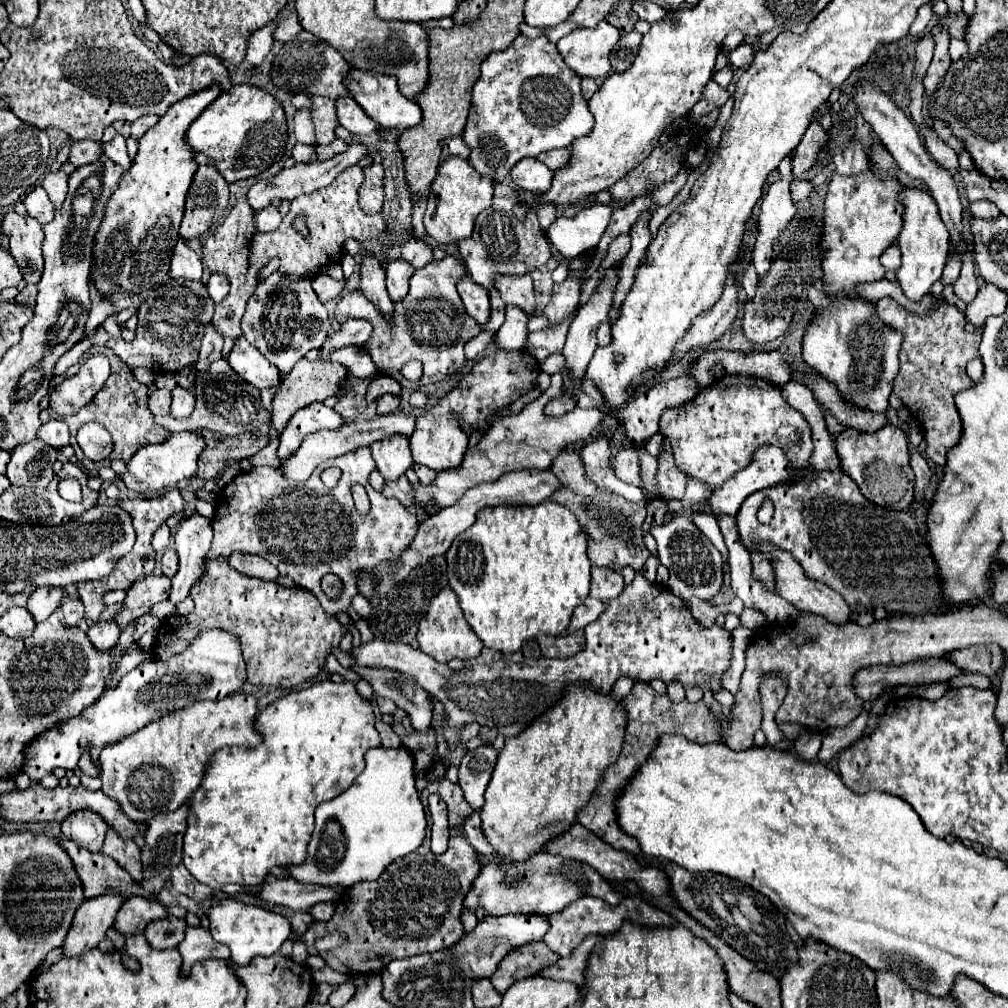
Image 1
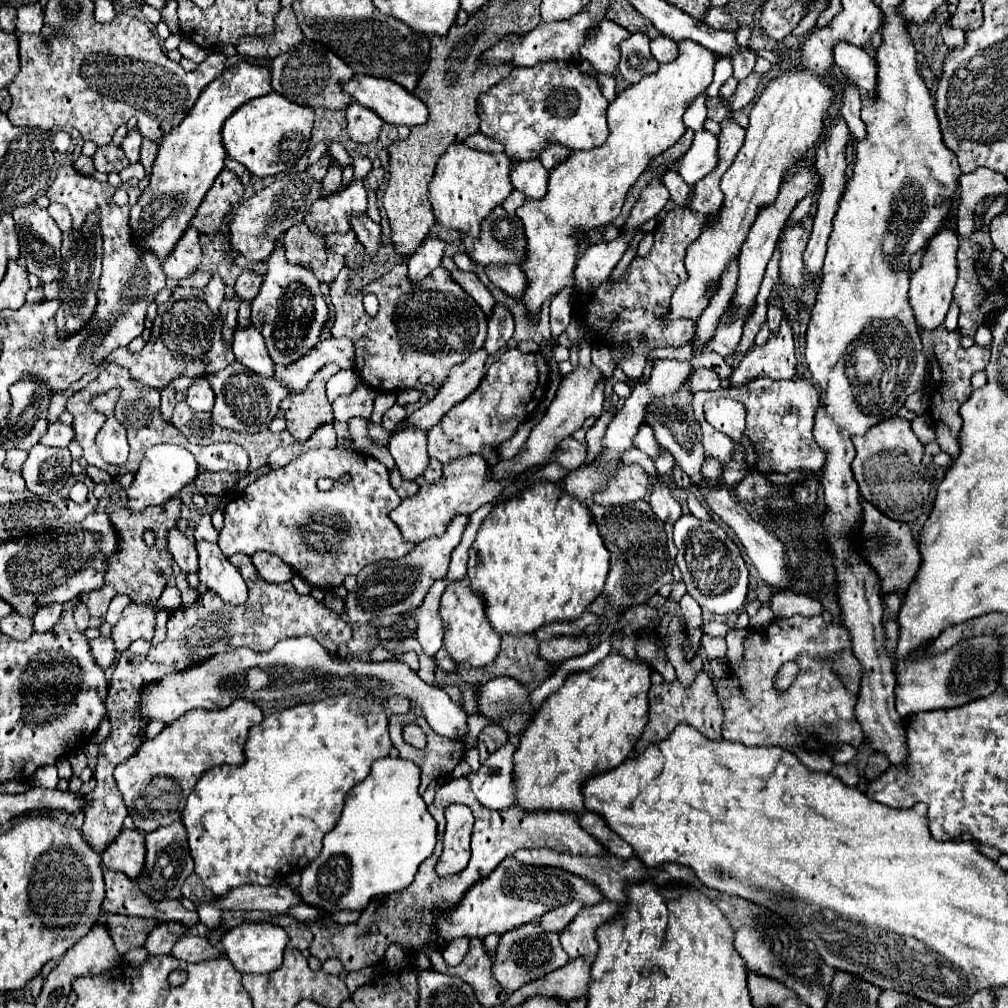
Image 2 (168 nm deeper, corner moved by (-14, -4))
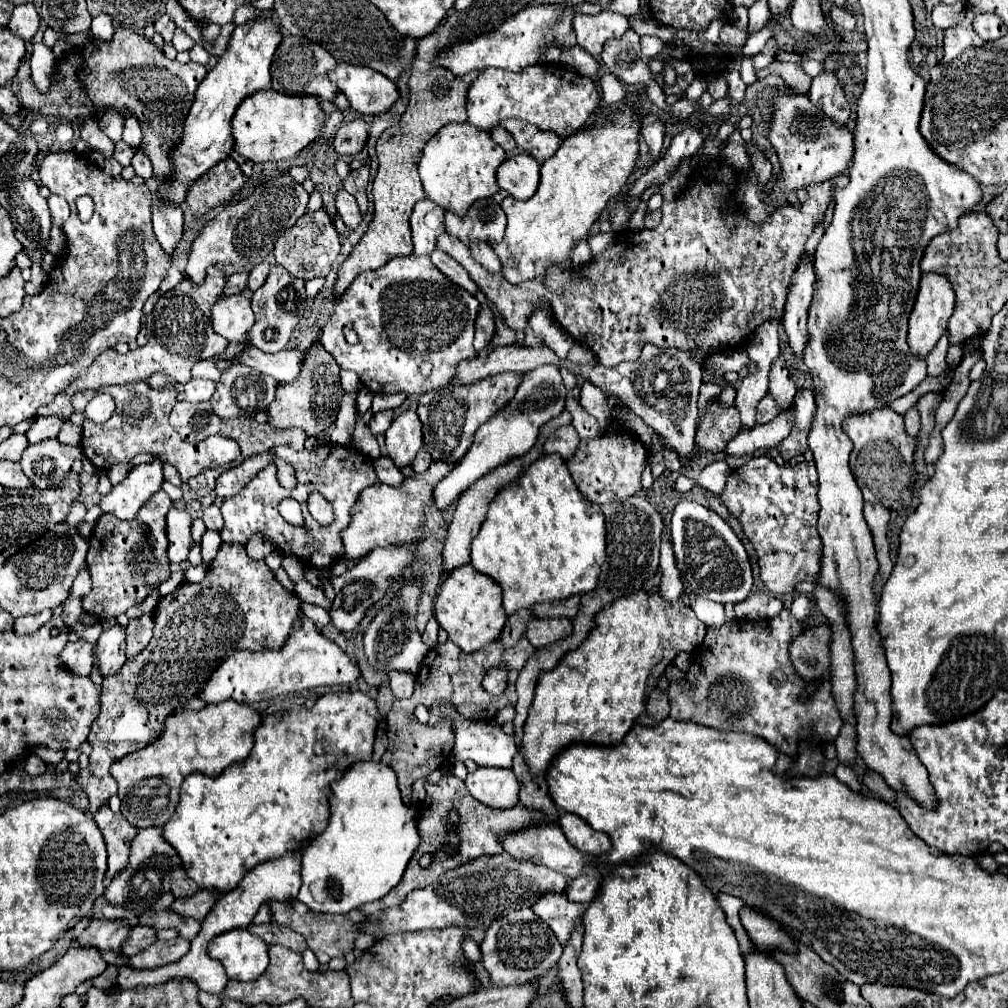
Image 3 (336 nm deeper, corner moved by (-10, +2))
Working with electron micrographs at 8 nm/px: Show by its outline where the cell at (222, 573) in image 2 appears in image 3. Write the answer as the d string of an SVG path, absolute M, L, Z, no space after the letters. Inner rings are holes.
M206 531L204 537L202 537L202 543L200 543L200 549L202 549L202 565L204 567L210 567L210 563L214 561L214 557L218 553L218 545L222 545L220 533L218 531Z

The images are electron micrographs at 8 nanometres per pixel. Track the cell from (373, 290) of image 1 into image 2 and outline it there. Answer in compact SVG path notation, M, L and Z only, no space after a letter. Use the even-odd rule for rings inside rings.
M354 215L352 231L356 233L356 239L364 245L366 253L374 255L378 251L378 247L380 247L380 225L374 223L368 215Z

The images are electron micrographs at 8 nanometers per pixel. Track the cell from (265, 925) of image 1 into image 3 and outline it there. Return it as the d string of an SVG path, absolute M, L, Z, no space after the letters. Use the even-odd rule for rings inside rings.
M232 929L214 937L208 951L210 957L222 961L230 979L240 981L254 981L270 963L268 943L246 929Z

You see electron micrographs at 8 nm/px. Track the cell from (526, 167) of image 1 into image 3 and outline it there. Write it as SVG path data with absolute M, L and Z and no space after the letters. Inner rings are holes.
M518 153L508 157L498 167L498 185L506 189L516 199L530 199L536 193L540 179L540 165L528 153Z

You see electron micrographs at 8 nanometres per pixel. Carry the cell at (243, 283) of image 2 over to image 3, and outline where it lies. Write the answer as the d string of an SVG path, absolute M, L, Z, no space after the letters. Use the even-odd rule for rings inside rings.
M256 265L248 277L248 289L256 291L266 281L266 277L268 277L268 265Z

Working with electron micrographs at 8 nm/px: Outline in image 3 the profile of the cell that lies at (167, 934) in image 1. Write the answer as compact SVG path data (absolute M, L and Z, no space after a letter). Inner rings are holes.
M136 925L130 935L132 935L130 941L126 941L126 945L122 947L122 955L136 955L156 941L156 929L152 927Z

